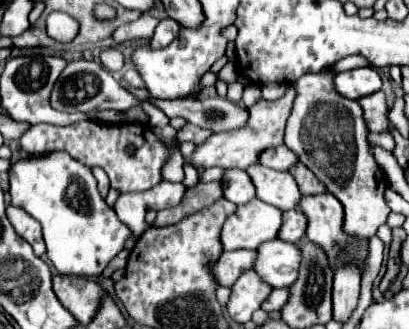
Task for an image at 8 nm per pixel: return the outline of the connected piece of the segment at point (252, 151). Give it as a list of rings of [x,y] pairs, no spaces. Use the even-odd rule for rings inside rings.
[[[288,87],[286,93],[276,99],[276,101],[258,101],[254,107],[250,107],[250,123],[244,129],[238,131],[224,131],[224,133],[214,133],[204,141],[202,145],[196,145],[196,151],[192,153],[192,159],[188,161],[196,169],[208,169],[208,167],[236,167],[236,169],[246,169],[248,165],[258,161],[258,153],[268,147],[278,147],[284,143],[284,127],[286,119],[292,111],[292,99],[294,99],[294,89]]]

